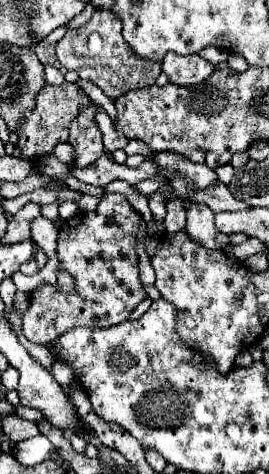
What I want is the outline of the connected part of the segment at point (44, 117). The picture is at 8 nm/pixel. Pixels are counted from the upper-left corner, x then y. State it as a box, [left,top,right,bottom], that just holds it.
[17,83,93,161]

